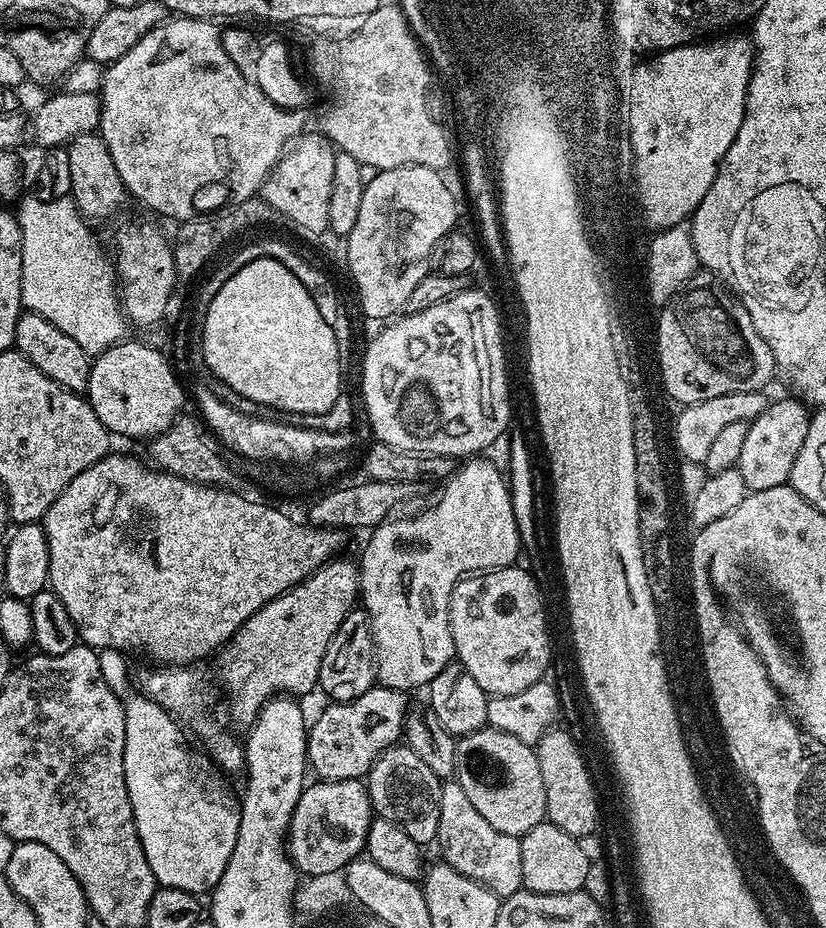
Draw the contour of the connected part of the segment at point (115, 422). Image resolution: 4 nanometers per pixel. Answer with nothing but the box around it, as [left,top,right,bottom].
[86,339,184,438]

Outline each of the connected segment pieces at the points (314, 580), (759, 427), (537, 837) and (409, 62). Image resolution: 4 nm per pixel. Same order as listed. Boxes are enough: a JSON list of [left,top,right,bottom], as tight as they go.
[[216,558,360,726],[736,399,810,492],[519,822,592,894],[304,2,452,170]]

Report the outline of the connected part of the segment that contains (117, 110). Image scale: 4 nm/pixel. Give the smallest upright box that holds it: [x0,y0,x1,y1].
[98,16,304,222]

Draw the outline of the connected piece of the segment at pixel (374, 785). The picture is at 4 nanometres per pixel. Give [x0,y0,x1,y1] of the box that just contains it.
[366,746,441,846]

